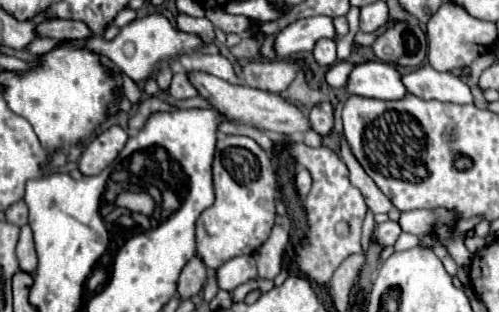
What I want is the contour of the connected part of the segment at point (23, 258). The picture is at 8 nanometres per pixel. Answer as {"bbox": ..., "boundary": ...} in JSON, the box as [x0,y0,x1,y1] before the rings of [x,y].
{"bbox":[17,225,37,273],"boundary":[[[29,225],[21,227],[19,243],[17,243],[17,259],[19,267],[27,273],[33,273],[37,267],[37,255],[35,255],[35,245],[33,245],[33,231]]]}

